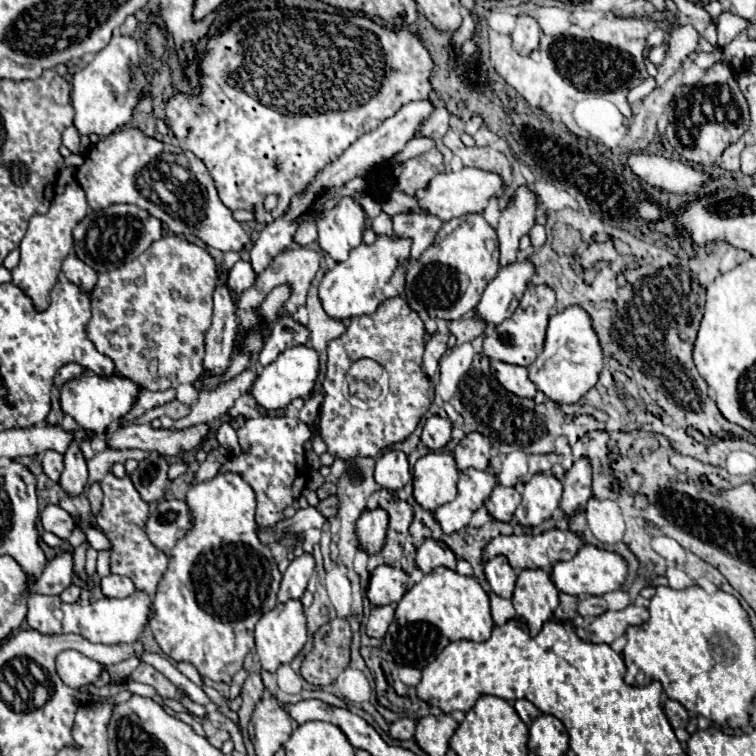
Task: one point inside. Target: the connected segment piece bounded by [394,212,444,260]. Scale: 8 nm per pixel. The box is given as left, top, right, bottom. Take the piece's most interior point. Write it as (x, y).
(422, 228)

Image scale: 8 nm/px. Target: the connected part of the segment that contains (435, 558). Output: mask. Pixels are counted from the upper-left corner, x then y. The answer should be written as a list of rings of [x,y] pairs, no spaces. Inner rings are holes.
[[[428,538],[420,544],[418,552],[416,552],[416,566],[428,574],[438,566],[446,566],[446,568],[456,568],[456,554],[440,540]]]

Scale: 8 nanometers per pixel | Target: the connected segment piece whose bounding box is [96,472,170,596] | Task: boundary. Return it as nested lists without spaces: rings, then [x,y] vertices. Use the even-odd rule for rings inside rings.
[[[112,472],[104,476],[100,482],[102,492],[104,492],[104,502],[102,510],[96,514],[96,524],[104,532],[104,536],[112,544],[112,558],[110,558],[110,570],[112,574],[122,574],[128,576],[134,586],[142,592],[148,592],[148,596],[156,594],[156,586],[160,578],[164,576],[168,568],[168,554],[158,550],[148,534],[146,534],[146,520],[148,520],[148,502],[144,502],[134,488],[132,480],[128,476],[116,478]]]

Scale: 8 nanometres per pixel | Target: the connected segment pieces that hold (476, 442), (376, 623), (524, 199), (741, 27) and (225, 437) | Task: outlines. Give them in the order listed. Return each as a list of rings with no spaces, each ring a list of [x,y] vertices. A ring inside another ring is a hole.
[[[470,432],[454,448],[454,458],[460,470],[464,468],[486,470],[490,460],[490,440],[480,432]]]
[[[394,604],[374,606],[370,612],[370,618],[368,618],[368,626],[366,626],[368,636],[380,640],[386,634],[392,620],[394,620]]]
[[[518,186],[514,196],[508,200],[508,206],[500,214],[498,224],[498,242],[500,242],[500,264],[510,264],[518,256],[518,240],[528,234],[536,224],[538,200],[528,186]]]
[[[722,10],[720,16],[710,18],[710,22],[716,26],[718,32],[718,46],[724,48],[728,46],[740,32],[744,32],[750,26],[750,20],[732,14],[730,10]]]
[[[222,422],[222,424],[218,426],[216,438],[218,438],[220,446],[228,448],[228,450],[230,450],[230,452],[234,452],[234,454],[240,454],[240,444],[238,444],[238,436],[236,436],[234,428],[232,428],[232,426],[228,424],[228,422]]]

